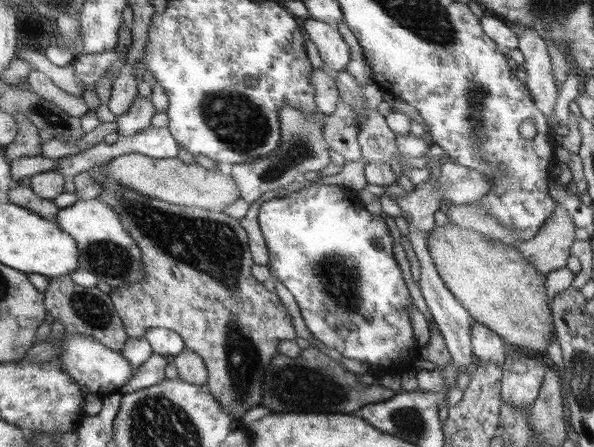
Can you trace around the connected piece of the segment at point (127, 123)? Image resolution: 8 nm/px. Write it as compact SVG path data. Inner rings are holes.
M138 93L132 107L124 115L117 116L117 133L124 137L132 137L132 135L140 133L142 129L150 127L150 119L154 113L156 111L154 111L154 105L150 98L139 97Z

